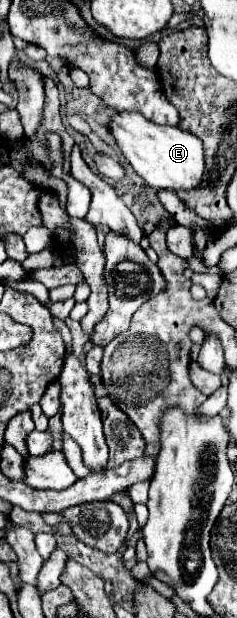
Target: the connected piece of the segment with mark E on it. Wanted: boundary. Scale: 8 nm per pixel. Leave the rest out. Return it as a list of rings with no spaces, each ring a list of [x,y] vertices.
[[[112,112],[108,130],[134,172],[142,176],[148,186],[154,186],[154,190],[192,190],[200,186],[200,176],[204,172],[204,150],[200,140],[190,132],[184,132],[178,126],[154,124],[140,112]]]

